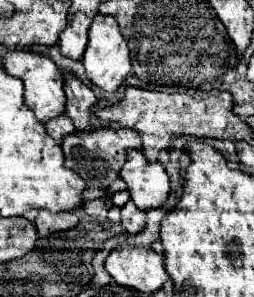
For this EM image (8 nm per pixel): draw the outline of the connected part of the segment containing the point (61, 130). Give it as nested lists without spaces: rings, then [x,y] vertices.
[[[62,114],[62,116],[54,118],[54,120],[50,120],[50,122],[46,124],[46,130],[48,130],[48,134],[50,134],[54,140],[60,142],[64,136],[72,134],[76,128],[74,128],[72,120],[70,120],[66,114]]]

